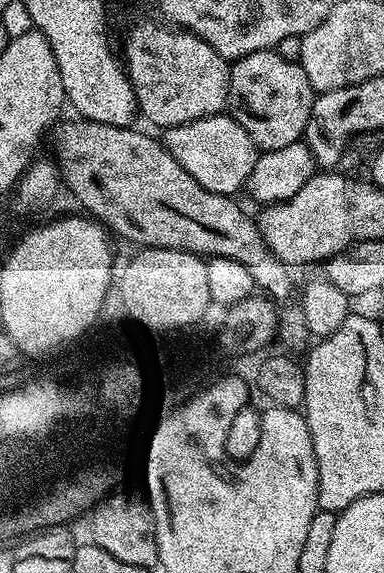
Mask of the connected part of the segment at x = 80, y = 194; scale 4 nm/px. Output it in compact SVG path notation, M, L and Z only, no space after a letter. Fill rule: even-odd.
M73 119L73 122L62 121L52 131L53 146L62 181L71 190L76 200L90 217L105 225L106 229L129 240L140 247L181 249L184 252L200 256L219 256L234 258L243 262L251 273L254 285L265 293L274 303L277 310L278 341L288 347L288 351L298 354L308 347L310 334L300 301L295 299L293 278L290 267L279 260L266 246L262 238L260 225L235 202L234 197L221 195L199 186L199 182L183 169L179 162L165 148L164 143L135 130L134 127L121 128L107 126L94 120Z

